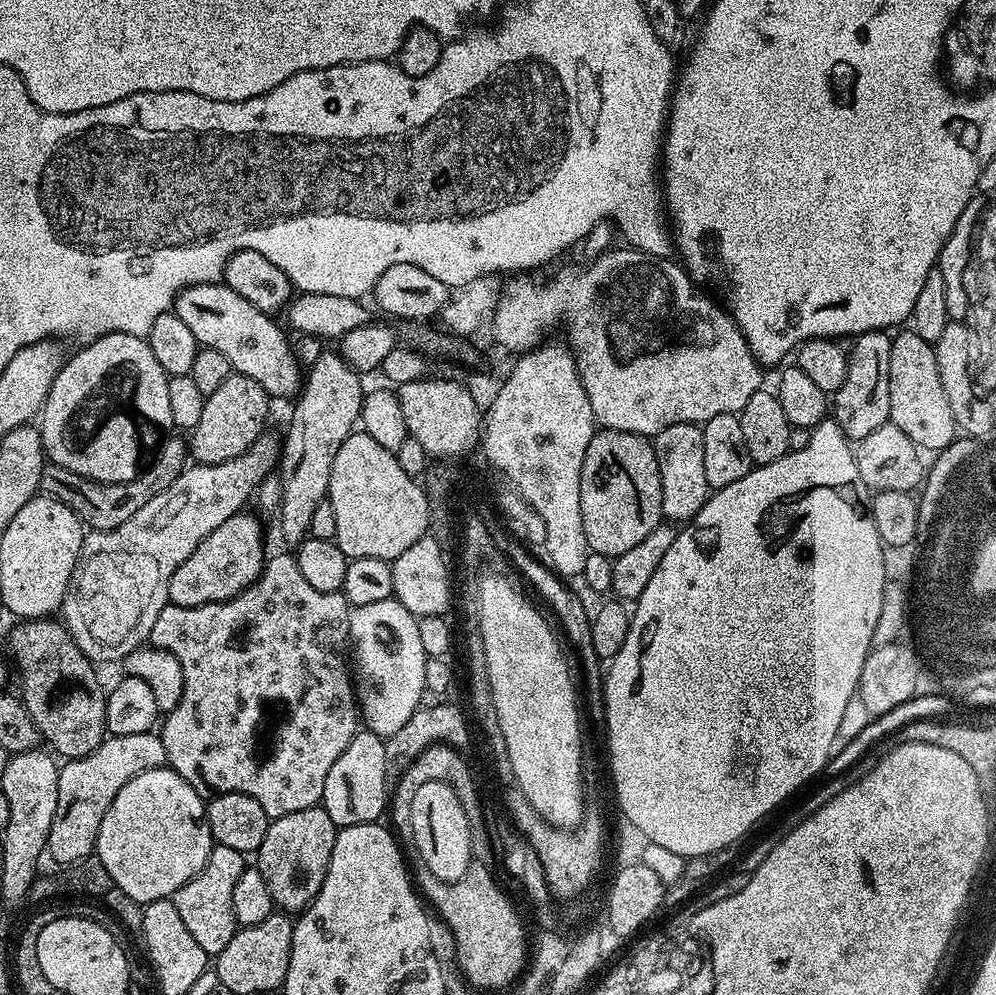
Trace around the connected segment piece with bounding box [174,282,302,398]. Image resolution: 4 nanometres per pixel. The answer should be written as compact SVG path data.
M195 284L184 288L174 301L174 311L194 333L197 344L219 350L226 362L230 362L233 373L254 378L254 382L258 382L258 386L262 386L269 397L292 398L299 393L302 365L293 352L290 340L284 337L285 329L280 329L269 313L258 310L258 306L250 306L246 298L230 290L227 284Z

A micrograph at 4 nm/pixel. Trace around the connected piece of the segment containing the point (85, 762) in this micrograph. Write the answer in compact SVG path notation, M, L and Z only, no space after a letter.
M155 731L142 734L109 735L93 753L86 757L69 759L59 765L58 810L54 810L54 822L50 822L47 855L52 855L60 866L77 864L95 853L98 830L110 802L118 798L118 790L147 768L167 765L166 746Z

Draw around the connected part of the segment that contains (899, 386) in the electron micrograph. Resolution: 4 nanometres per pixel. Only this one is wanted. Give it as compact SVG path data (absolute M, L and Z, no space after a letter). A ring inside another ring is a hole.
M910 330L900 331L892 336L892 349L890 350L890 414L888 419L921 450L928 451L929 448L929 453L935 454L941 452L958 436L954 414L950 414L950 402L946 402L946 390L942 390L942 378L938 378L936 350L933 345L918 338L918 334Z

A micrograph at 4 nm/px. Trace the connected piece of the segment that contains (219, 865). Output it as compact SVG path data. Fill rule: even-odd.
M213 843L210 854L206 858L206 866L190 882L186 882L170 898L174 902L186 931L206 950L209 958L217 956L234 938L237 930L236 915L234 914L234 886L238 878L242 878L246 867L245 853L233 850L231 846Z

